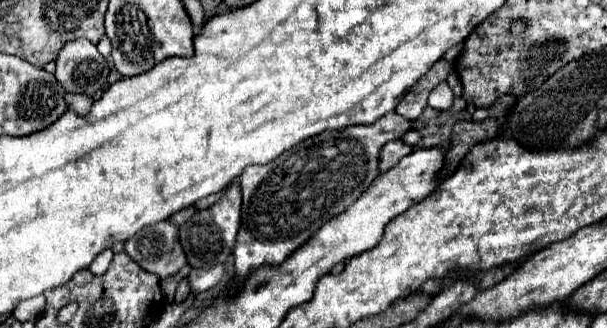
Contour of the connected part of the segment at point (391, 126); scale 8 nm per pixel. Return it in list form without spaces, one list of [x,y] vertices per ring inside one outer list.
[[[388,113],[380,121],[368,127],[346,127],[344,131],[326,131],[324,135],[316,135],[316,139],[308,139],[308,143],[300,143],[296,151],[286,151],[280,159],[266,163],[264,167],[248,167],[244,175],[240,175],[242,187],[242,223],[236,239],[234,265],[236,265],[236,279],[242,281],[248,273],[264,263],[278,265],[282,263],[292,251],[304,245],[326,221],[334,215],[342,213],[348,205],[352,205],[380,175],[378,171],[378,155],[380,147],[388,141],[400,139],[410,129],[410,121],[400,117],[398,113]]]

